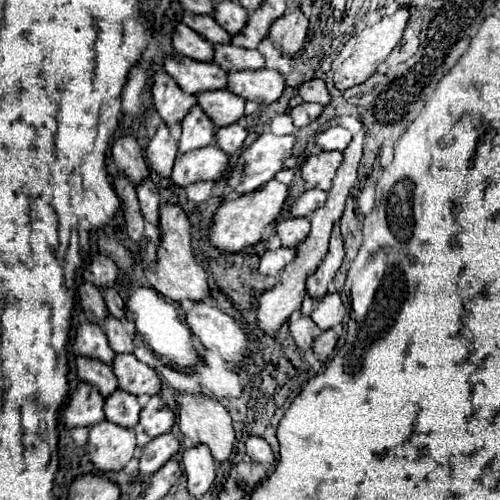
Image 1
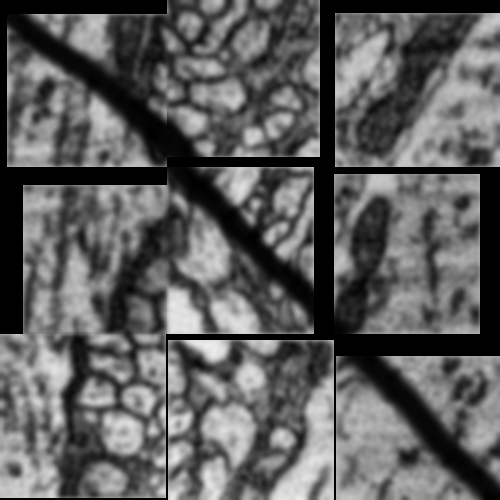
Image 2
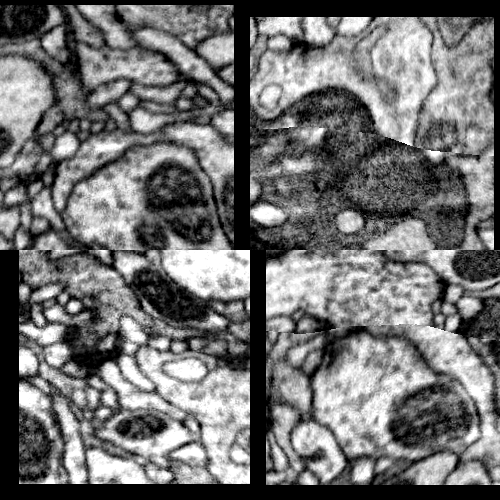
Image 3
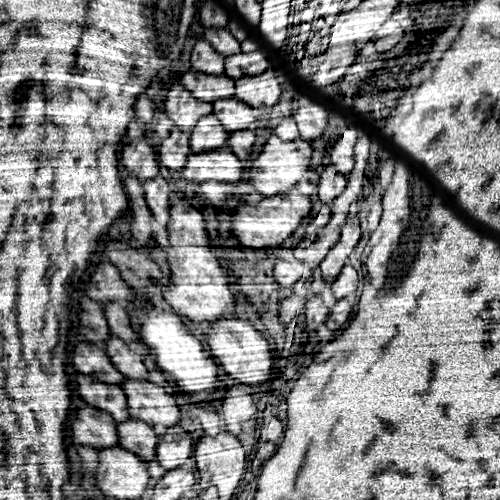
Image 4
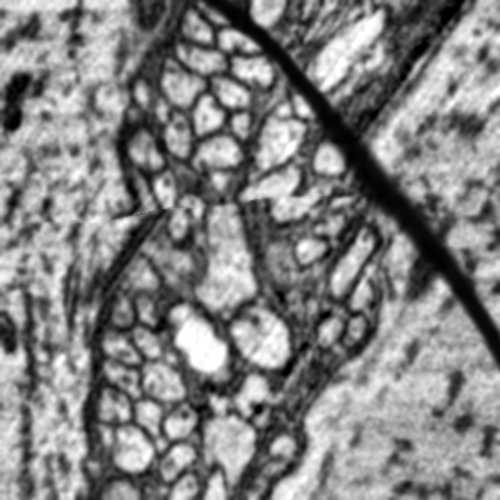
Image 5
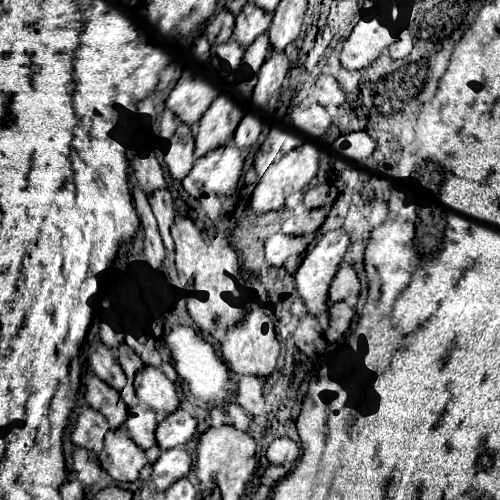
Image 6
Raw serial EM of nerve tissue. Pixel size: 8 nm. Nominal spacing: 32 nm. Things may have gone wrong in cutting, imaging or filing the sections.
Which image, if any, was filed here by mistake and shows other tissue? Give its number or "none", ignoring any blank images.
3

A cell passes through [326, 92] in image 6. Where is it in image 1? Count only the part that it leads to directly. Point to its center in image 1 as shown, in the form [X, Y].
[314, 91]

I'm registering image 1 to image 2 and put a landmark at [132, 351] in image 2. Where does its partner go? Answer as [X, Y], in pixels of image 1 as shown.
[115, 360]

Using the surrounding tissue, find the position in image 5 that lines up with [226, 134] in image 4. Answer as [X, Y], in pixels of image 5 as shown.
[223, 113]

